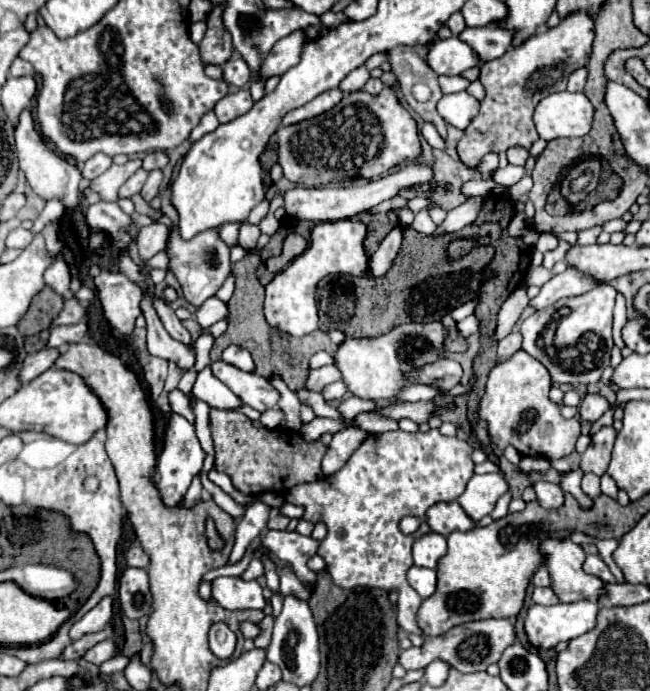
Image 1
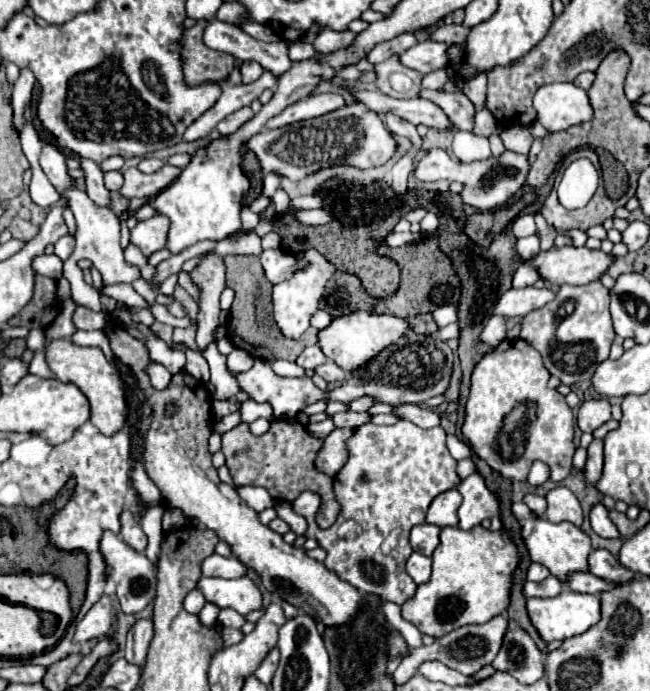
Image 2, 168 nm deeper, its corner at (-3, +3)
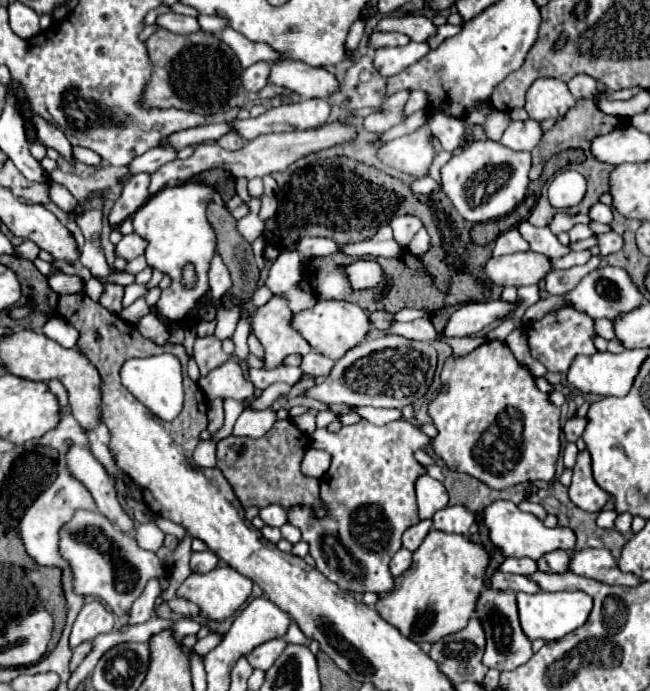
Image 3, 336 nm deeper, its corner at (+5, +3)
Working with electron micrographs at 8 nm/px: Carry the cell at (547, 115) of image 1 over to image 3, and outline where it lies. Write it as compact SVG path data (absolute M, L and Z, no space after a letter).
M540 78L528 90L524 108L530 118L542 122L548 118L564 116L574 104L576 98L570 94L566 82L554 78Z

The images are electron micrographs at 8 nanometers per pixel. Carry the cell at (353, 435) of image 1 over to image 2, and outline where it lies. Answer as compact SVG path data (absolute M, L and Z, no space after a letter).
M336 428L326 440L324 440L324 446L318 454L318 468L322 472L326 472L328 476L336 476L336 472L346 464L348 460L348 448L346 448L346 442L348 438L352 436L352 428Z

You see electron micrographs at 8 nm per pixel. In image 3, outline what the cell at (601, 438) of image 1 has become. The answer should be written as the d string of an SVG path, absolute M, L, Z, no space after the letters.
M582 450L578 454L572 484L568 490L570 490L570 500L586 512L600 512L604 508L604 504L610 500L608 492L604 492L592 478L588 450Z

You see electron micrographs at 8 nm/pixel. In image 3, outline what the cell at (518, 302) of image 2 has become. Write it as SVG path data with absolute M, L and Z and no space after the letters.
M488 300L488 302L468 302L460 306L448 320L442 332L436 334L436 340L442 338L462 338L472 336L492 324L494 320L506 318L516 304L508 304L502 300Z

